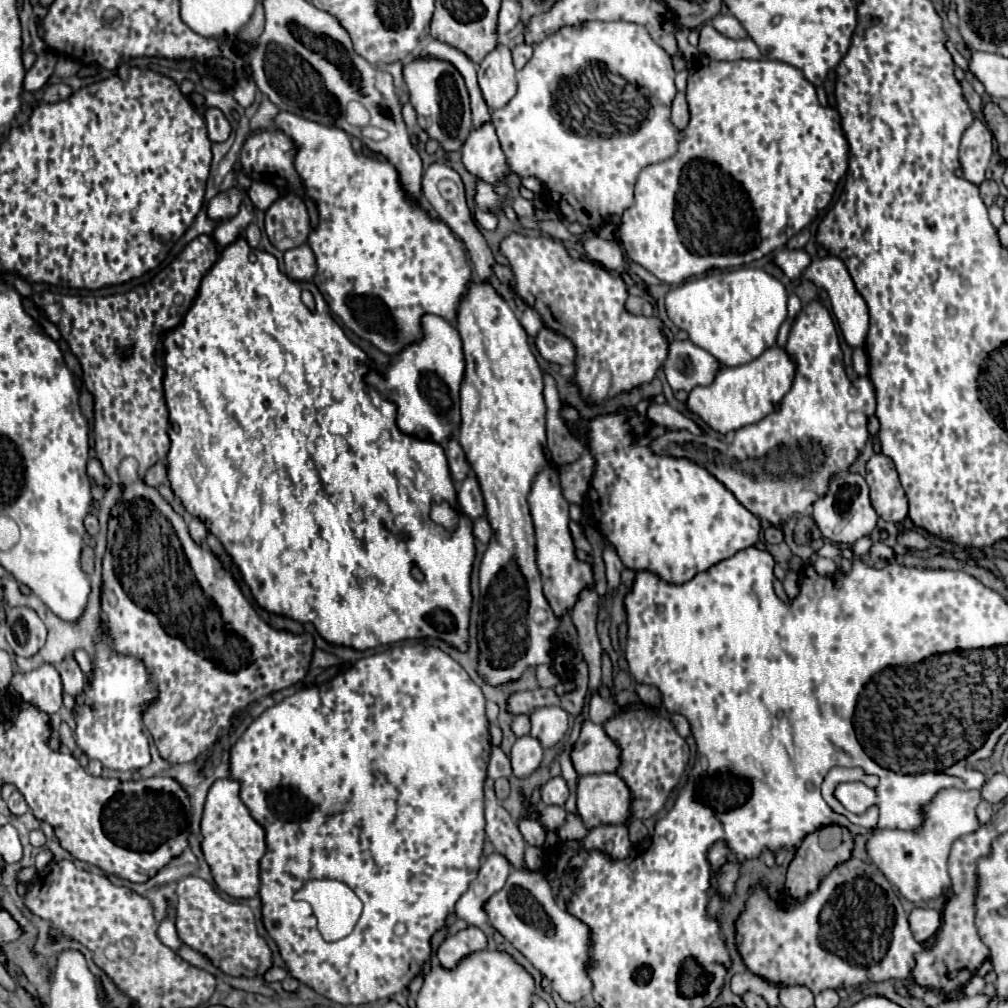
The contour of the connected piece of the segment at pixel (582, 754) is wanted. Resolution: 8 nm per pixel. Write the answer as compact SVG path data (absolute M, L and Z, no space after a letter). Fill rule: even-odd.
M583 720L579 740L571 752L571 762L579 776L615 772L621 764L621 748L611 740L601 724Z

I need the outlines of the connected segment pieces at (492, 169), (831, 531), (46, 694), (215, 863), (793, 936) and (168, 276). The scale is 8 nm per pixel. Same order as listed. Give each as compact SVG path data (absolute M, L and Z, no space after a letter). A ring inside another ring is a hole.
M493 124L475 128L473 134L469 134L469 142L463 146L463 164L471 174L489 184L505 180L507 162L503 150L499 148Z
M839 474L831 480L825 498L813 504L813 522L823 538L835 544L855 544L863 536L871 536L877 526L877 512L869 500L869 486L861 474Z
M49 662L31 672L17 672L11 680L11 692L17 698L35 704L47 714L57 712L63 702L61 676L57 672L57 666Z
M233 778L215 780L209 788L201 818L201 850L219 890L233 898L253 898L259 892L259 860L265 854L265 832L251 818L239 798L239 782Z
M857 858L835 866L833 872L821 880L819 888L795 906L785 906L785 902L777 900L773 902L769 890L761 884L749 888L745 910L735 922L735 946L749 972L775 986L807 986L813 994L819 994L825 988L837 990L863 982L883 982L891 978L905 980L915 966L915 954L923 950L909 930L907 916L889 880L877 866Z
M207 234L197 236L197 238L195 238L193 242L189 242L189 244L185 246L185 250L183 250L163 272L159 272L149 284L137 286L137 288L129 290L127 294L113 294L113 296L63 296L63 294L53 294L53 292L39 292L39 294L35 294L37 306L43 306L47 318L59 328L59 332L61 332L61 336L67 340L71 352L73 352L73 354L77 356L77 360L81 362L85 388L91 392L93 402L95 402L95 406L93 406L93 412L95 412L93 436L95 436L95 452L97 452L97 458L101 460L103 468L111 468L111 464L119 464L123 456L133 456L133 458L137 458L137 462L139 462L139 476L141 476L141 480L143 480L143 474L145 474L159 458L163 458L163 456L169 452L169 434L167 434L167 430L169 430L169 410L167 410L165 394L163 394L163 368L161 368L161 366L157 364L157 360L155 360L155 346L159 344L159 340L161 340L163 334L167 334L169 330L173 330L173 328L177 328L177 326L181 324L183 316L187 314L187 310L191 308L191 304L193 304L193 300L195 300L195 296L197 296L201 278L205 276L205 272L209 272L209 268L211 268L211 266L217 262L217 258L219 258L217 248L219 248L219 246L217 246L217 242L215 242L213 236L207 236Z

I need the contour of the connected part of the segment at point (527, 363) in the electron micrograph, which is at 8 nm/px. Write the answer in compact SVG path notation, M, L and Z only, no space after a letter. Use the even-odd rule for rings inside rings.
M471 280L467 292L457 306L457 330L463 340L465 374L461 382L461 432L459 444L473 468L483 498L487 520L493 528L491 542L481 560L481 618L479 618L479 674L489 684L503 684L517 680L523 670L551 662L551 650L557 646L555 634L559 618L549 610L541 590L541 578L535 564L535 534L529 514L527 496L535 474L551 462L545 438L545 402L543 402L543 374L529 350L527 332L511 310L509 302L501 298L491 282Z

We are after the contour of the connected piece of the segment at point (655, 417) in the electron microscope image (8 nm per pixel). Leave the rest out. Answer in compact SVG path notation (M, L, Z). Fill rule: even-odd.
M651 404L647 408L647 418L653 420L653 424L657 426L667 426L671 430L681 430L681 428L687 428L691 430L693 434L703 434L703 430L689 418L685 418L683 414L679 414L677 410L673 410L671 406L667 404Z

